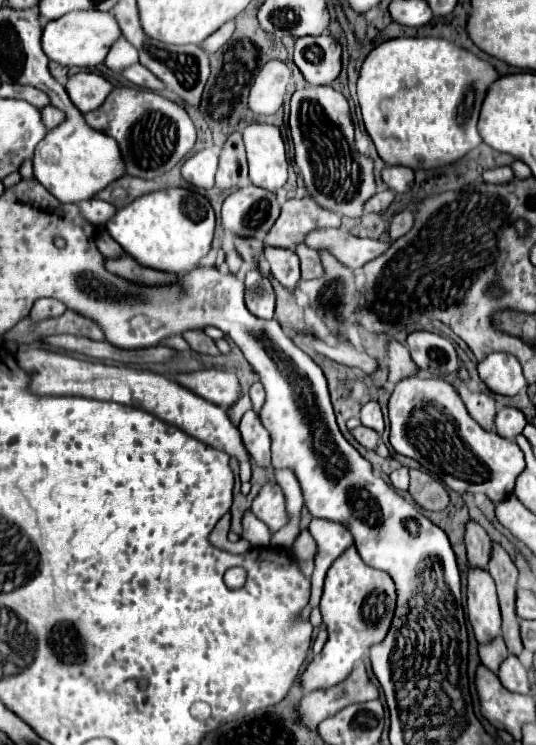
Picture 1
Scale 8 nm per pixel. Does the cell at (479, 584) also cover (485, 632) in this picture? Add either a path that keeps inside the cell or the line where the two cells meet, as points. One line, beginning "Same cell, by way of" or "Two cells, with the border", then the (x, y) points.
Same cell, by way of (486, 608)

